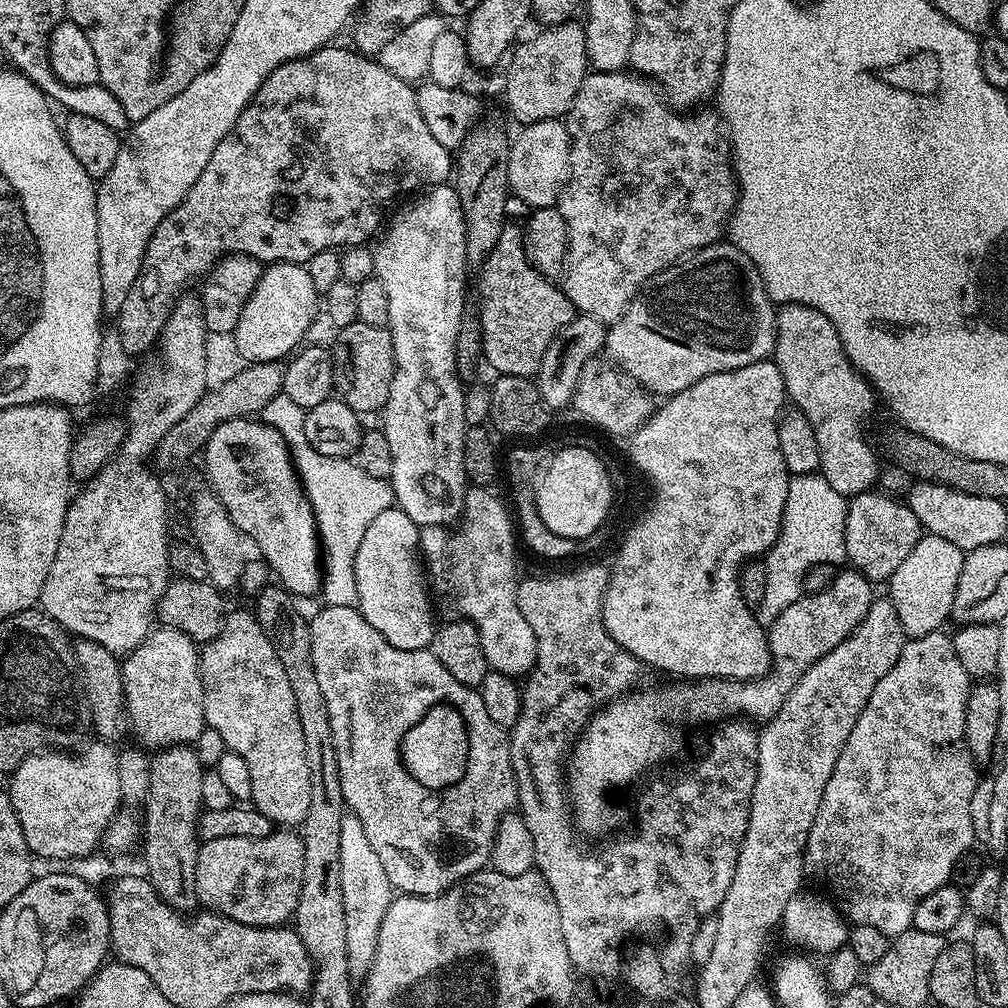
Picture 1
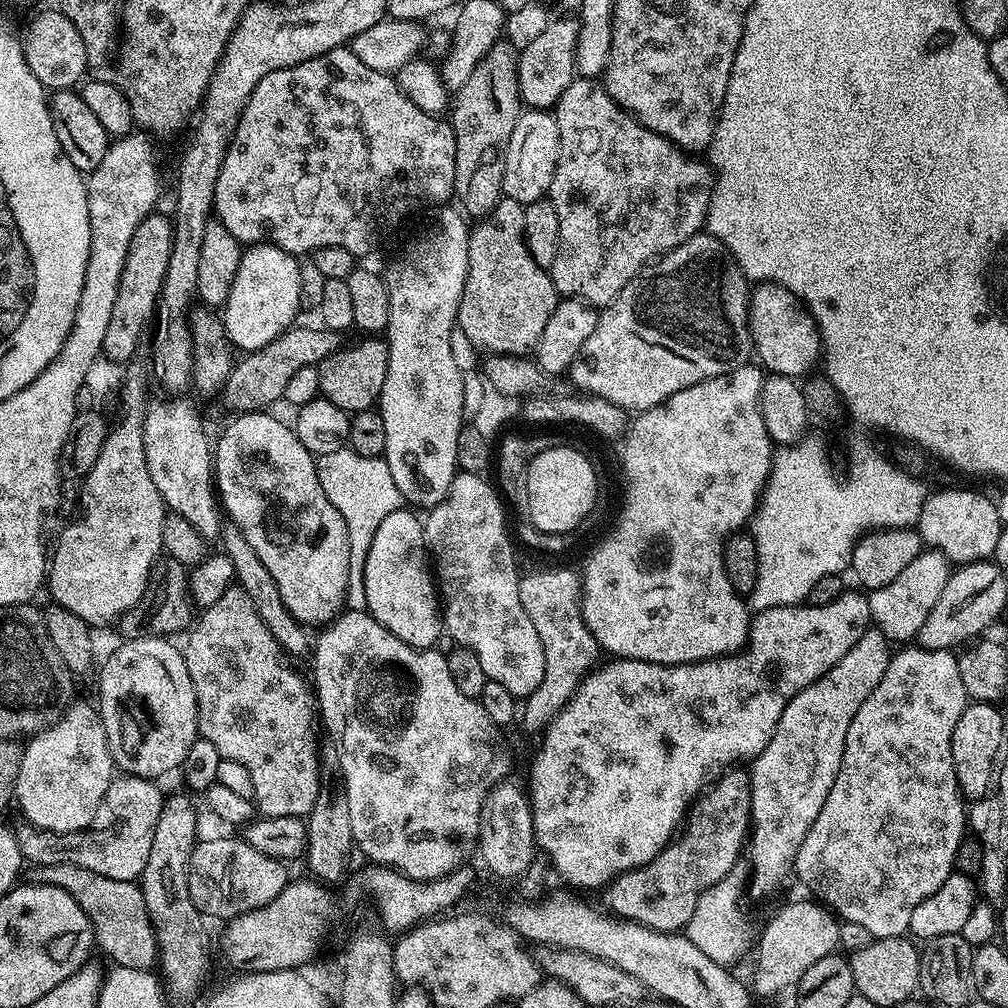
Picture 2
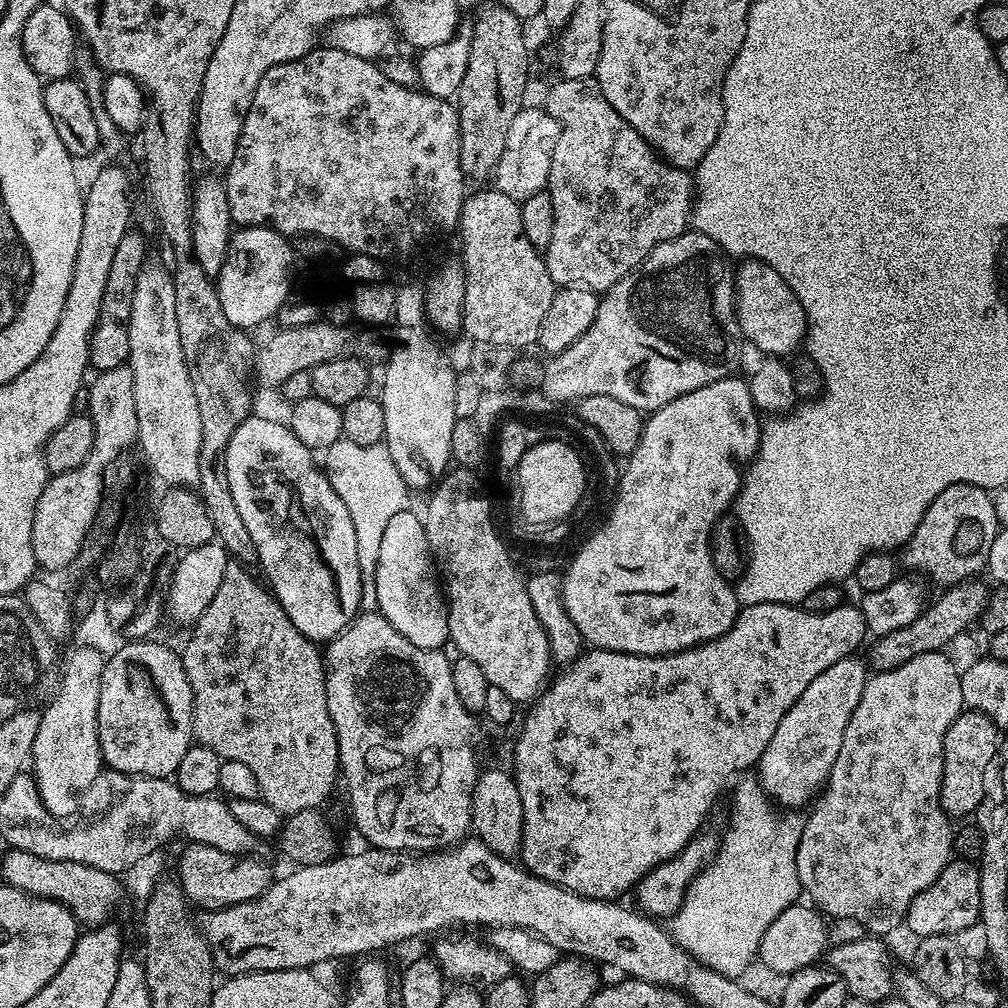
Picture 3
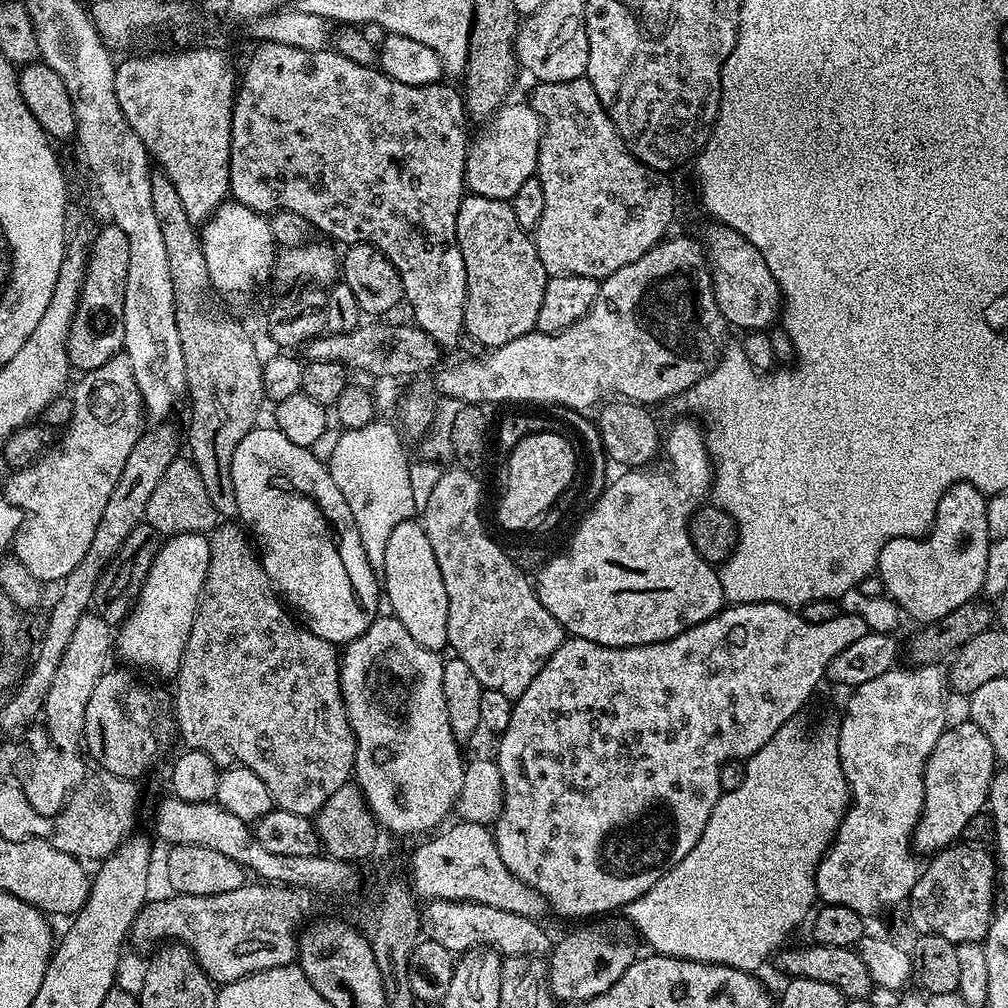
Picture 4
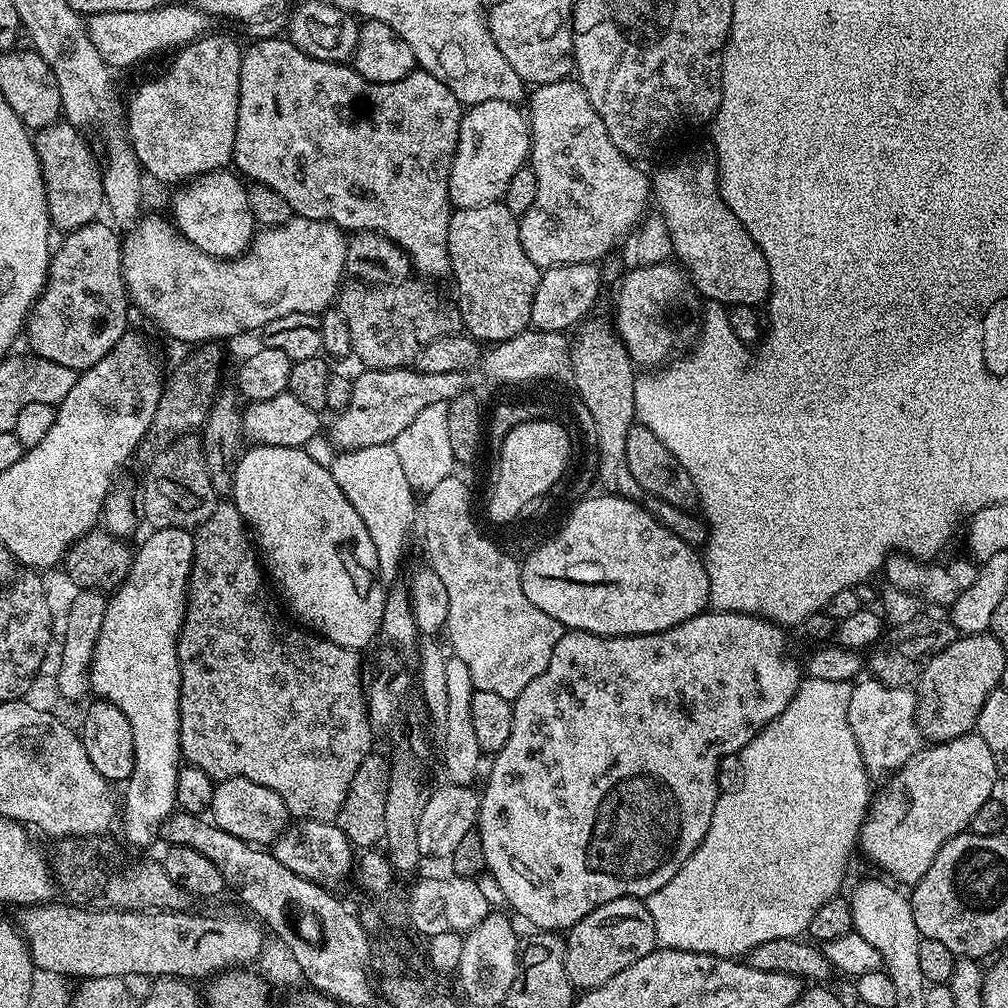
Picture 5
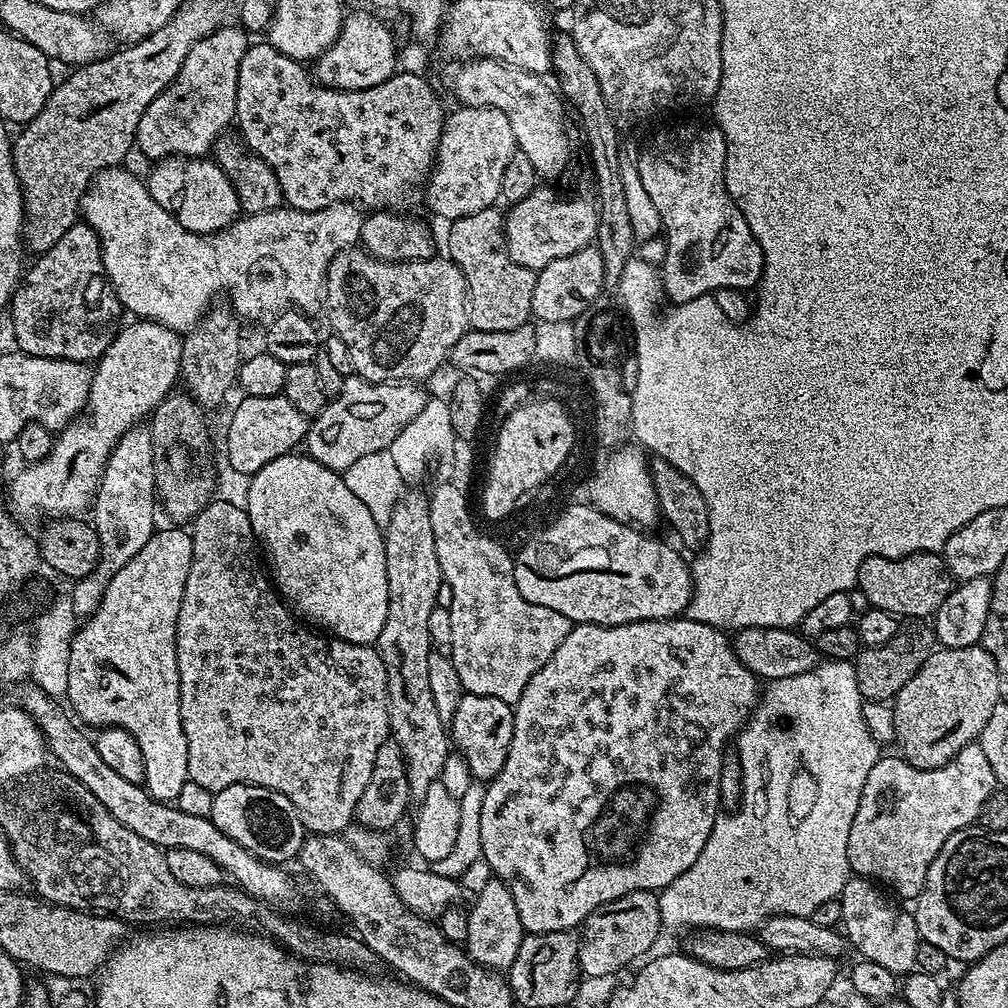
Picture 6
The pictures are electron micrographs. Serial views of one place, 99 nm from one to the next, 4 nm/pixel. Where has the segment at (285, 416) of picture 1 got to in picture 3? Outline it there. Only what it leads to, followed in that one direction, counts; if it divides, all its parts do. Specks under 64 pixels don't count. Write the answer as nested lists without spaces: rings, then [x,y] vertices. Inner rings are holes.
[[[341,438],[326,450],[325,456],[324,471],[328,480],[353,518],[360,571],[373,574],[377,570],[384,529],[394,515],[411,507],[411,491],[402,481],[388,448],[382,442],[374,446],[359,446]]]

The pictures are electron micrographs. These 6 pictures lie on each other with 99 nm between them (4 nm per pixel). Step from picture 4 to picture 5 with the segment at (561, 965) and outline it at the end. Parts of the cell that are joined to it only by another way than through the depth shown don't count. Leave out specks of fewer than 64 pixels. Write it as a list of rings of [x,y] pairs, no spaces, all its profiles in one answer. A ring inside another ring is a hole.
[[[634,896],[614,898],[614,902],[598,906],[598,910],[586,914],[586,918],[567,929],[566,974],[573,989],[597,988],[610,982],[618,970],[626,970],[626,966],[638,962],[638,958],[646,958],[646,954],[655,952],[657,947],[654,918],[650,918],[647,903]]]

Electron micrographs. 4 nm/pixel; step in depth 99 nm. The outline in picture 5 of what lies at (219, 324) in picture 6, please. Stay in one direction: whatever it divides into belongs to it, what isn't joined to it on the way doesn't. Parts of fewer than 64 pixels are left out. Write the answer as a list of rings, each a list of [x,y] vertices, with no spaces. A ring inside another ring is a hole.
[[[205,342],[195,349],[189,360],[184,360],[172,373],[167,373],[162,384],[158,410],[154,410],[154,422],[135,450],[138,461],[151,462],[160,452],[169,448],[179,436],[186,436],[203,429],[210,410],[214,406],[220,388],[220,348],[216,342]]]

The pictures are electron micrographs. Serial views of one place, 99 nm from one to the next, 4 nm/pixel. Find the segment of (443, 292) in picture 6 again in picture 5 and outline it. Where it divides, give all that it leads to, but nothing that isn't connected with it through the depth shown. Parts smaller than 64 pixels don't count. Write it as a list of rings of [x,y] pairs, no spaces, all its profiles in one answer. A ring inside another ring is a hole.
[[[409,278],[401,284],[366,284],[348,282],[338,293],[338,309],[350,330],[354,356],[368,370],[406,368],[432,340],[445,335],[440,300],[420,278]]]

